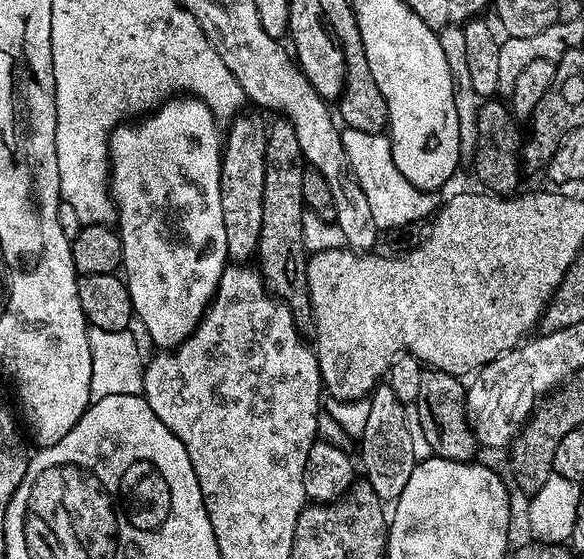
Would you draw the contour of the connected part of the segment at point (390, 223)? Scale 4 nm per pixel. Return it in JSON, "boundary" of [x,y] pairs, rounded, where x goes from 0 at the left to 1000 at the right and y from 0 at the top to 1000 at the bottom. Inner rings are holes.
{"boundary":[[[587,229],[584,240],[596,301],[616,327],[623,349],[630,349],[630,370],[637,370],[637,392],[644,392],[649,411],[682,410],[687,403],[723,395],[752,372],[748,343],[714,338],[685,309],[671,281],[666,243],[659,236],[632,238]]]}

